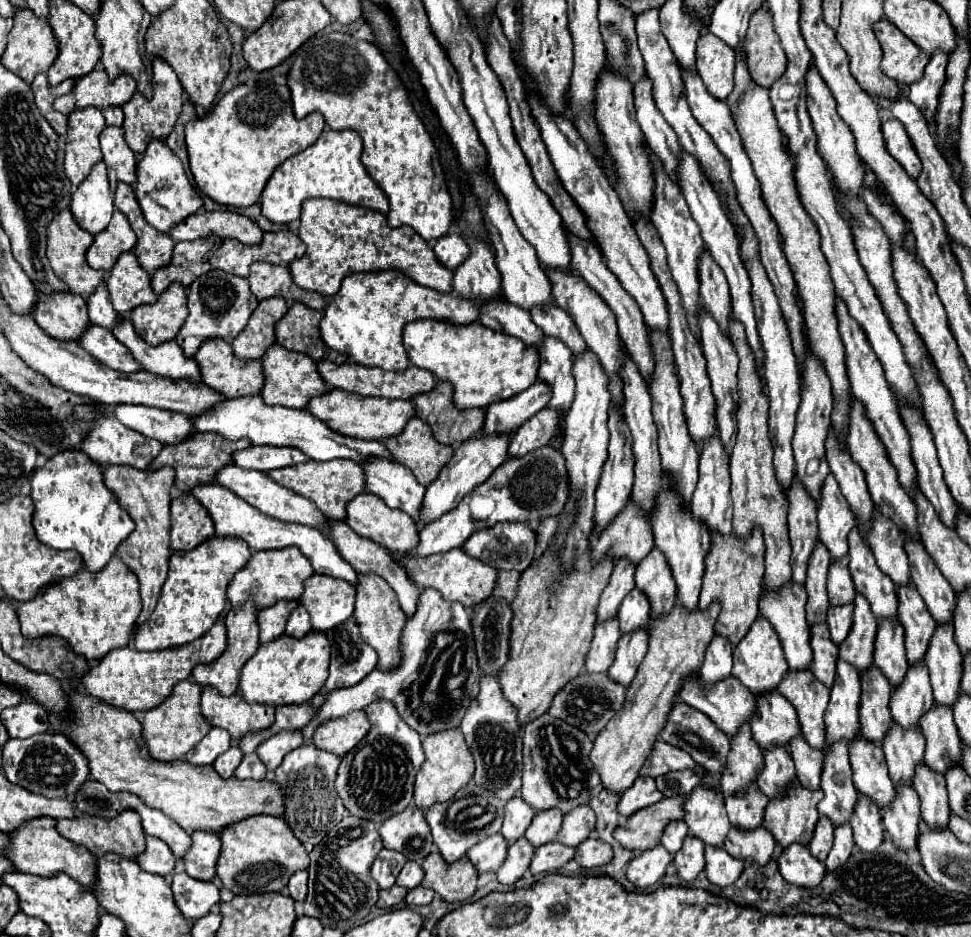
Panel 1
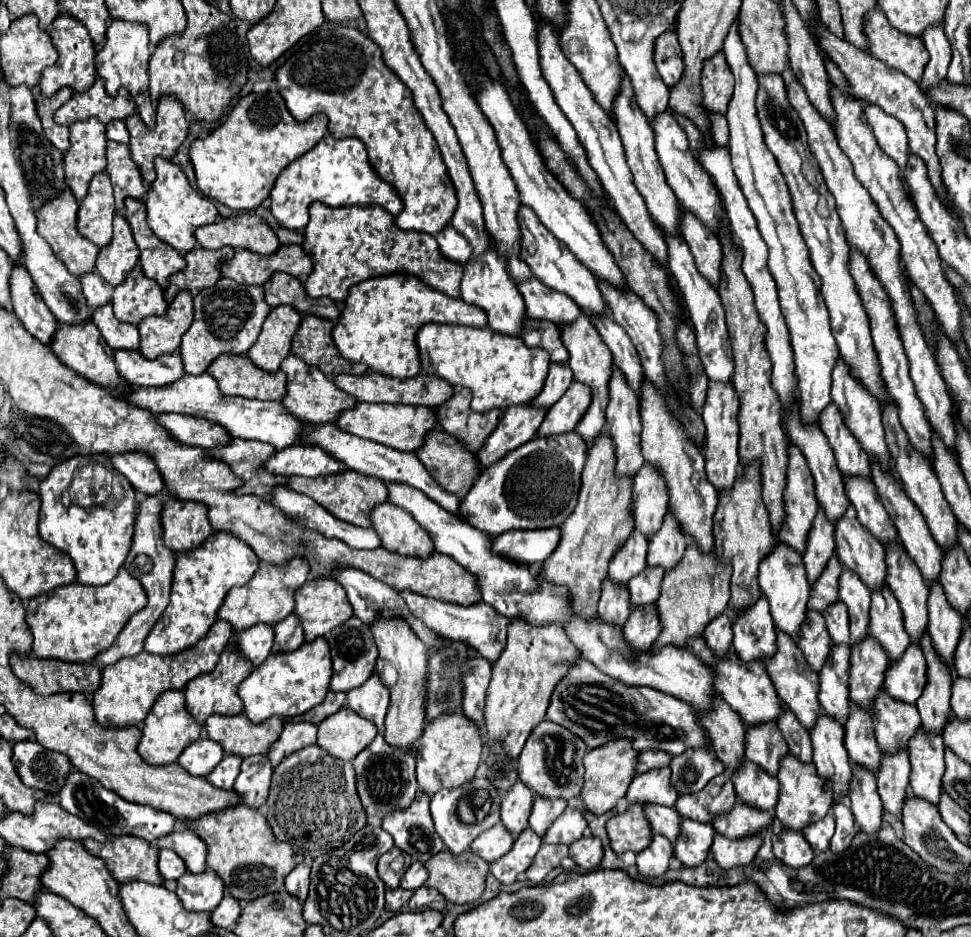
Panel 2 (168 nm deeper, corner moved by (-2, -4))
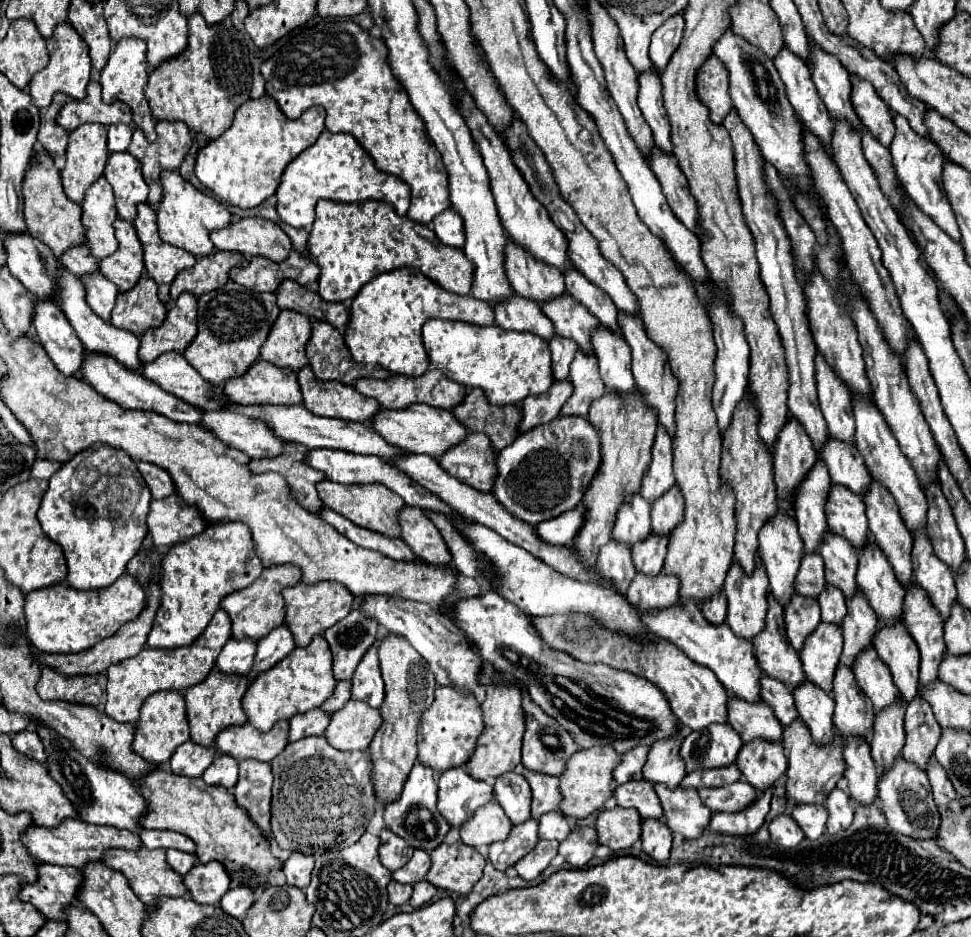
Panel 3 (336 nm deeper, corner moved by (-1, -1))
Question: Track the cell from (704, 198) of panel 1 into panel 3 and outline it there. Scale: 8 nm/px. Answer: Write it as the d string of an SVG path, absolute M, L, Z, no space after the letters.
M638 76L638 106L652 128L654 142L658 148L666 154L672 152L672 142L670 142L670 122L662 104L662 84L658 76Z

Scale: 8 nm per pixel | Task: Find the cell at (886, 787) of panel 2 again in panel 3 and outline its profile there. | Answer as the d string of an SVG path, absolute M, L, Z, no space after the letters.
M902 700L902 708L888 708L886 712L882 712L882 716L874 718L870 750L882 774L894 766L898 756L902 756L902 748L906 742L906 734L904 734L906 704L908 702Z

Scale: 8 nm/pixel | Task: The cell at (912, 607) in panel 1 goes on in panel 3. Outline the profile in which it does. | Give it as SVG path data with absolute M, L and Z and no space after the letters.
M872 482L870 496L866 496L864 504L866 504L868 526L870 526L870 532L872 532L872 538L874 538L876 546L884 552L884 556L892 564L896 580L908 590L910 586L914 586L914 574L912 574L912 546L914 546L914 538L910 536L910 532L906 532L906 526L902 524L902 518L898 516L898 506L894 504L894 498L890 496L890 492L886 492L886 488L882 488L880 484Z

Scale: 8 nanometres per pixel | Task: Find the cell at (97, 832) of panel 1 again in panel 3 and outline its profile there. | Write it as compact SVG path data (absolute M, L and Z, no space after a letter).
M146 846L138 850L122 850L122 848L110 848L104 852L102 862L114 870L120 870L124 876L128 876L130 888L134 894L148 906L154 904L156 896L184 896L186 886L182 884L182 878L166 864L166 850L148 850Z

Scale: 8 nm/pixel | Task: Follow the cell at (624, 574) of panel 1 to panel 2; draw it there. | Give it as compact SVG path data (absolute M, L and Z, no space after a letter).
M633 531L623 545L623 549L615 551L611 563L609 563L609 577L615 583L627 585L631 577L639 575L647 565L647 539L639 535L639 531Z

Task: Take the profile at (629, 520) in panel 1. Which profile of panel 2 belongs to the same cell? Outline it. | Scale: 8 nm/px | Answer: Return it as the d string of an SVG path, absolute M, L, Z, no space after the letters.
M645 461L639 475L635 475L633 483L633 515L635 529L651 537L663 523L667 513L667 487L663 487L663 479L659 479L659 471Z

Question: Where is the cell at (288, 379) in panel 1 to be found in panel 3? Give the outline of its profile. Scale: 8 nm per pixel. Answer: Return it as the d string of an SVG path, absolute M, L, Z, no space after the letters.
M304 366L298 372L298 384L302 390L304 408L316 416L366 422L380 410L380 404L374 398L362 396L352 386L336 380L316 380L310 366Z

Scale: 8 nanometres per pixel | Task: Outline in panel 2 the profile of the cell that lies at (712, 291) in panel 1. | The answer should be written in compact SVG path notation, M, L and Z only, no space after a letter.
M683 211L683 239L689 243L691 253L695 257L699 273L717 287L719 283L719 269L721 269L721 243L711 235L711 231L705 231L703 223L695 219L695 215L689 215Z

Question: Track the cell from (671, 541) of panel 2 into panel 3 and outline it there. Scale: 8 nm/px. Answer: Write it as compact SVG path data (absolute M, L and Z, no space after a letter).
M670 488L662 500L652 504L652 534L658 536L670 536L674 528L678 528L684 520L684 500L678 488Z

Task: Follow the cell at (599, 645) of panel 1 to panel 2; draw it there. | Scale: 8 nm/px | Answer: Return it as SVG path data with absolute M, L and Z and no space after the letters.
M611 579L603 581L603 593L599 599L599 617L607 623L625 625L631 613L631 601L627 587L615 587Z

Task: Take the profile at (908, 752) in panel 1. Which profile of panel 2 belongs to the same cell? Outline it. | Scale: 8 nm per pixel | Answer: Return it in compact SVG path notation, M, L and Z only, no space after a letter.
M881 691L873 699L873 715L877 745L885 753L905 749L919 727L917 707L899 703L897 699L891 699L885 691Z

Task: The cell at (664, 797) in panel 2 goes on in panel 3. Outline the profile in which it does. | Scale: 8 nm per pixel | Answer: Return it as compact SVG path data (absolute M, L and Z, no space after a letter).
M680 732L672 740L660 740L658 744L652 744L648 752L648 760L642 768L644 780L652 784L664 784L670 790L678 788L682 778L686 776L682 768L682 760L678 760L678 748L684 738L684 732Z

